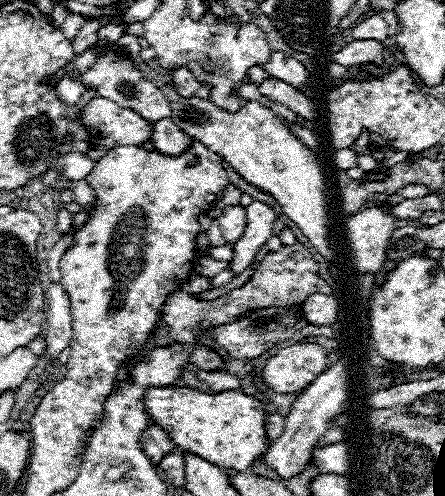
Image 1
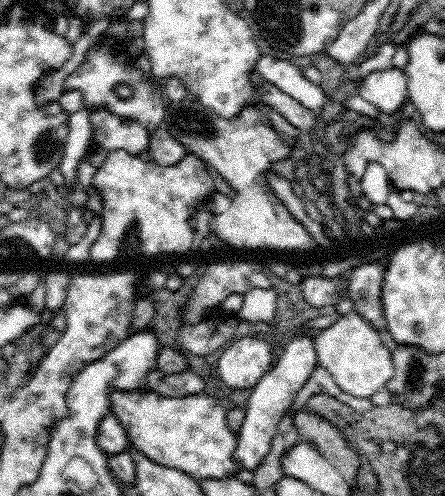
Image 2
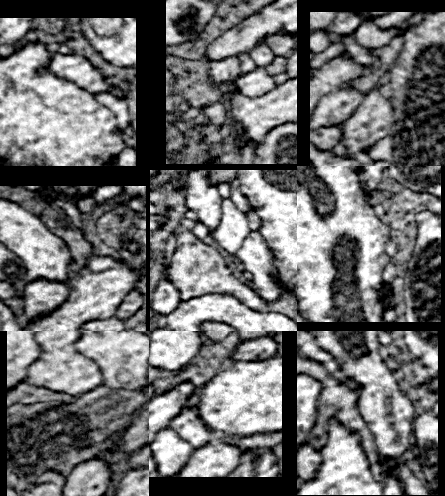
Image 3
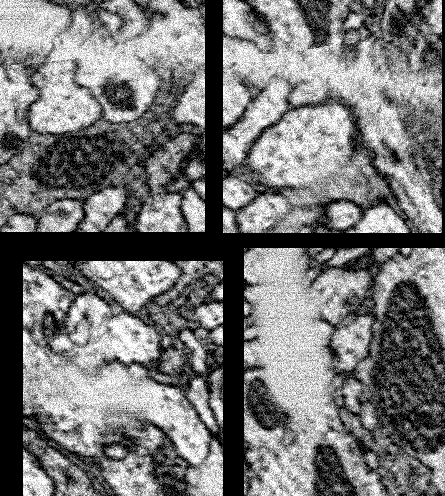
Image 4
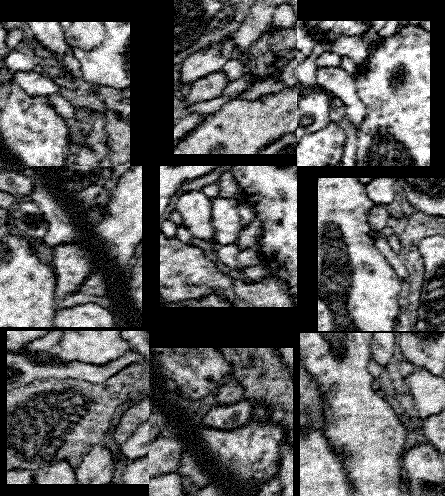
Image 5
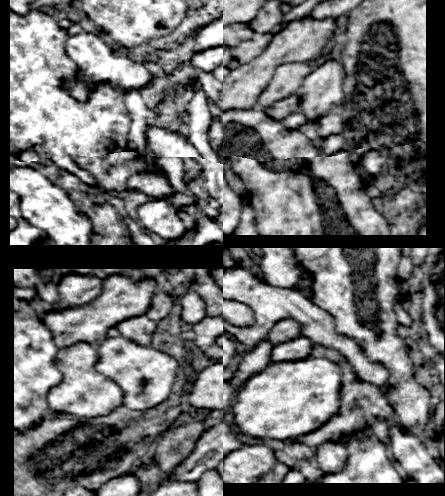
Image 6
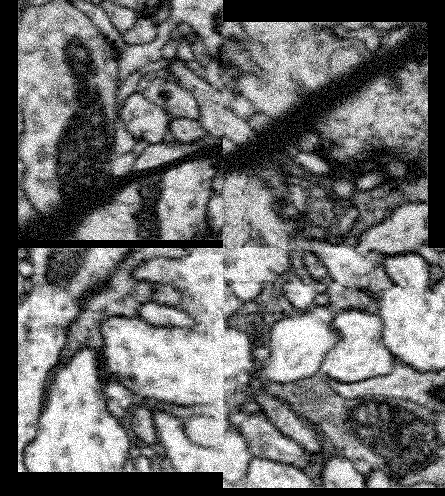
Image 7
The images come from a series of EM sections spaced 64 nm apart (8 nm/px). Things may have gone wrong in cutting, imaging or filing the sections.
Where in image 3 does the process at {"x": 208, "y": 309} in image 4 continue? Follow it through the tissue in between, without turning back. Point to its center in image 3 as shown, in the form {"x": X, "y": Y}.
{"x": 228, "y": 70}

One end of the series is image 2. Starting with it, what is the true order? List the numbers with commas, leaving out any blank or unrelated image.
2, 1, 5, 7, 3, 6, 4

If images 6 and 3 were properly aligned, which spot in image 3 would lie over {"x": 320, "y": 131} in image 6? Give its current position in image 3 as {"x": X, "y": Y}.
{"x": 368, "y": 156}

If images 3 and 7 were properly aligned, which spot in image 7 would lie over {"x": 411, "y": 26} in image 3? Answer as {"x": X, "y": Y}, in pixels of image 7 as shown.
{"x": 99, "y": 18}

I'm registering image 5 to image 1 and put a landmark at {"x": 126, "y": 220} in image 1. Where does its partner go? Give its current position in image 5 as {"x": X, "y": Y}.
{"x": 340, "y": 245}

